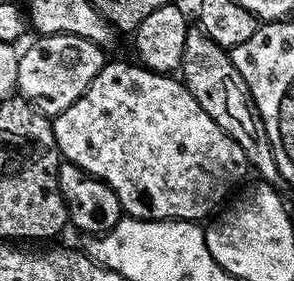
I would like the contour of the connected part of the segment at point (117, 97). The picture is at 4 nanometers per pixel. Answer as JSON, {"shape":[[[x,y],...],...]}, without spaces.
{"shape":[[[132,61],[132,63],[104,62],[103,67],[97,73],[97,77],[93,77],[89,89],[85,89],[85,93],[81,97],[77,97],[77,101],[73,101],[73,105],[69,105],[69,109],[65,109],[59,115],[54,116],[53,126],[60,156],[66,162],[77,165],[82,171],[87,171],[93,177],[109,184],[113,193],[117,193],[124,212],[133,219],[206,220],[232,194],[231,186],[243,174],[248,174],[249,171],[249,164],[241,145],[237,145],[237,141],[233,141],[233,137],[229,137],[229,133],[225,133],[225,129],[221,129],[221,125],[217,125],[217,121],[213,121],[213,117],[209,117],[209,113],[205,113],[205,109],[201,109],[201,105],[197,105],[193,93],[189,93],[189,89],[183,82],[170,74],[151,71],[135,61]]]}

